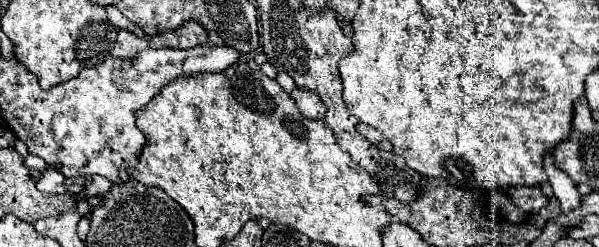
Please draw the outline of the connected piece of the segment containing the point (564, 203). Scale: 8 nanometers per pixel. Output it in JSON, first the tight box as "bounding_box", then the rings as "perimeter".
{"bounding_box":[543,156,582,214],"perimeter":[[[545,156],[543,166],[545,166],[545,172],[549,176],[549,184],[553,186],[553,192],[557,196],[557,200],[561,202],[561,212],[567,214],[577,208],[581,203],[582,196],[579,196],[575,182],[569,176],[561,174],[561,170],[557,170],[553,156]]]}

